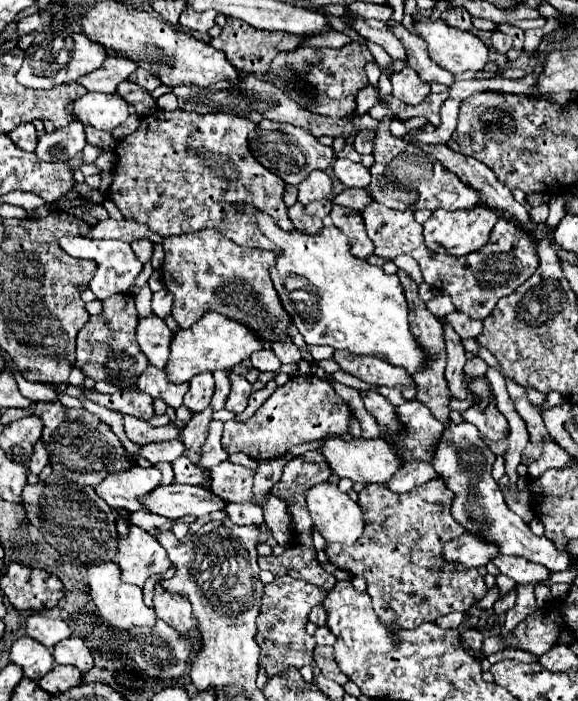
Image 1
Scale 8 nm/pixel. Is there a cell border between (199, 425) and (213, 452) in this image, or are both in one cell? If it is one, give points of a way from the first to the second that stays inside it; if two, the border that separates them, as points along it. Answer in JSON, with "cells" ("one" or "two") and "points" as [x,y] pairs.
{"cells":"two","points":[[199,464],[198,452],[200,448],[203,446],[203,443],[205,443],[206,438],[208,437],[209,425],[211,424],[212,420]]}

